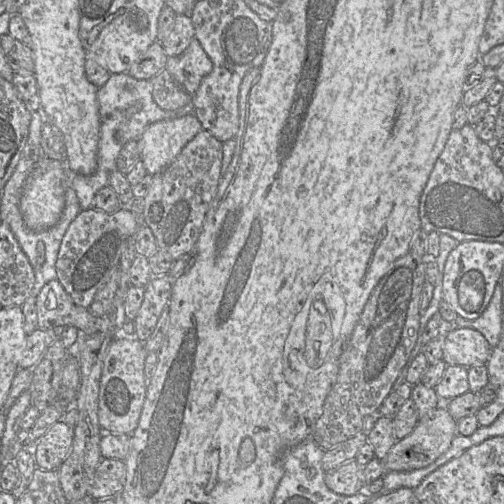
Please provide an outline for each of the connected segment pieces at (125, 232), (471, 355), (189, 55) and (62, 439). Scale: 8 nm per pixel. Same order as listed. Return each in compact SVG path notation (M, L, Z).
M125 208L114 213L88 209L70 223L59 248L56 272L60 284L76 305L89 308L95 294L118 267L122 252L140 225L140 216Z
M457 327L445 337L443 361L448 366L484 366L492 354L492 349L479 331Z
M196 38L183 53L168 57L166 62L166 70L191 95L197 91L202 79L212 69L211 59Z
M64 421L55 422L35 443L36 466L58 470L69 455L74 440L74 427Z

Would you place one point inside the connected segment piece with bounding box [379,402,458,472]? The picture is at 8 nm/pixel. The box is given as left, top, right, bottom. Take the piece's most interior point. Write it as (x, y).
(432, 436)

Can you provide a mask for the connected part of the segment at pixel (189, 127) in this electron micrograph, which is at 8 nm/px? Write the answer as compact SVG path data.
M193 113L148 126L138 139L140 159L147 173L155 175L167 168L202 129Z

